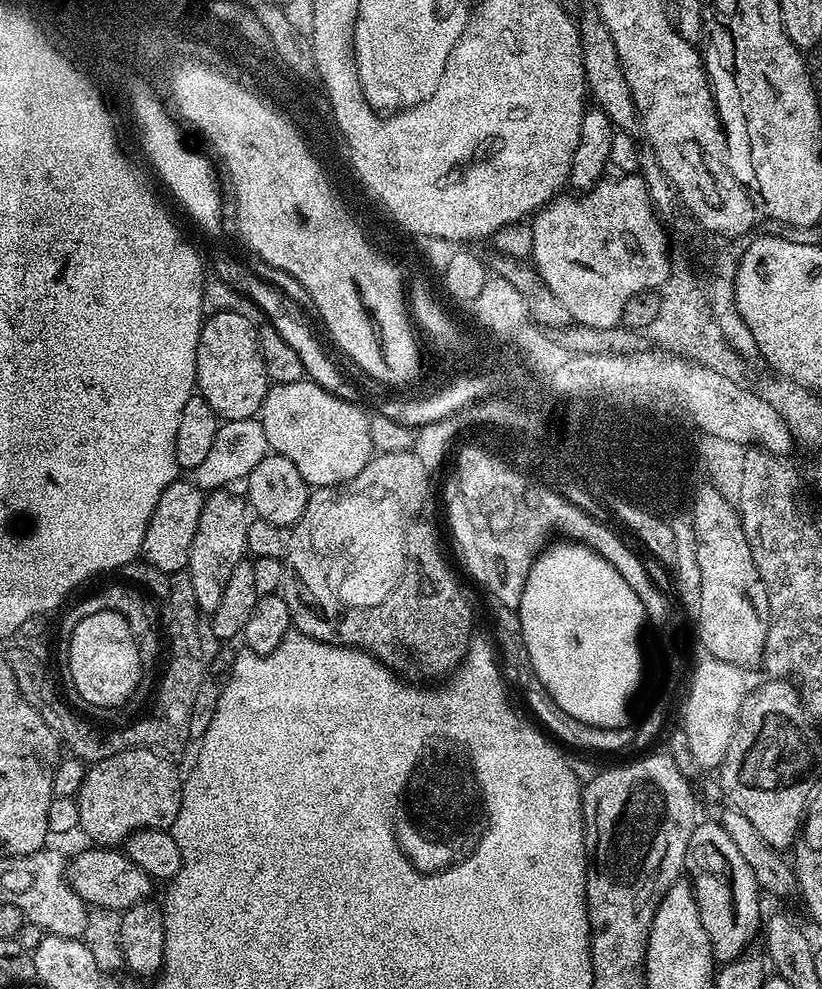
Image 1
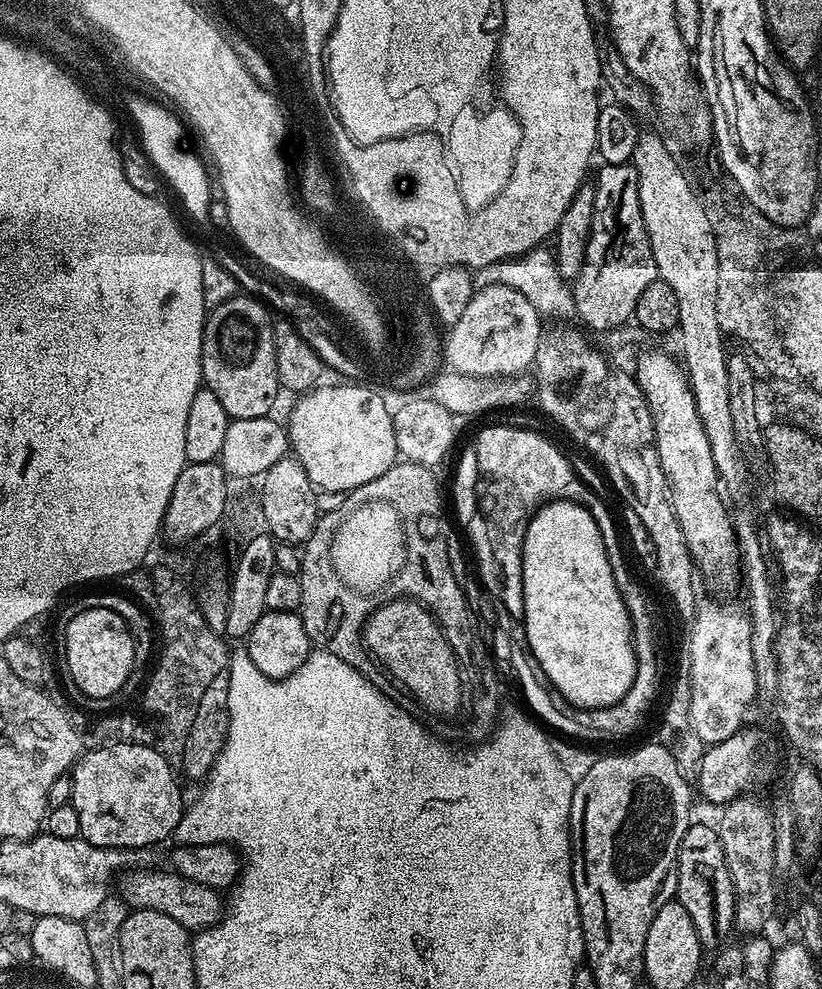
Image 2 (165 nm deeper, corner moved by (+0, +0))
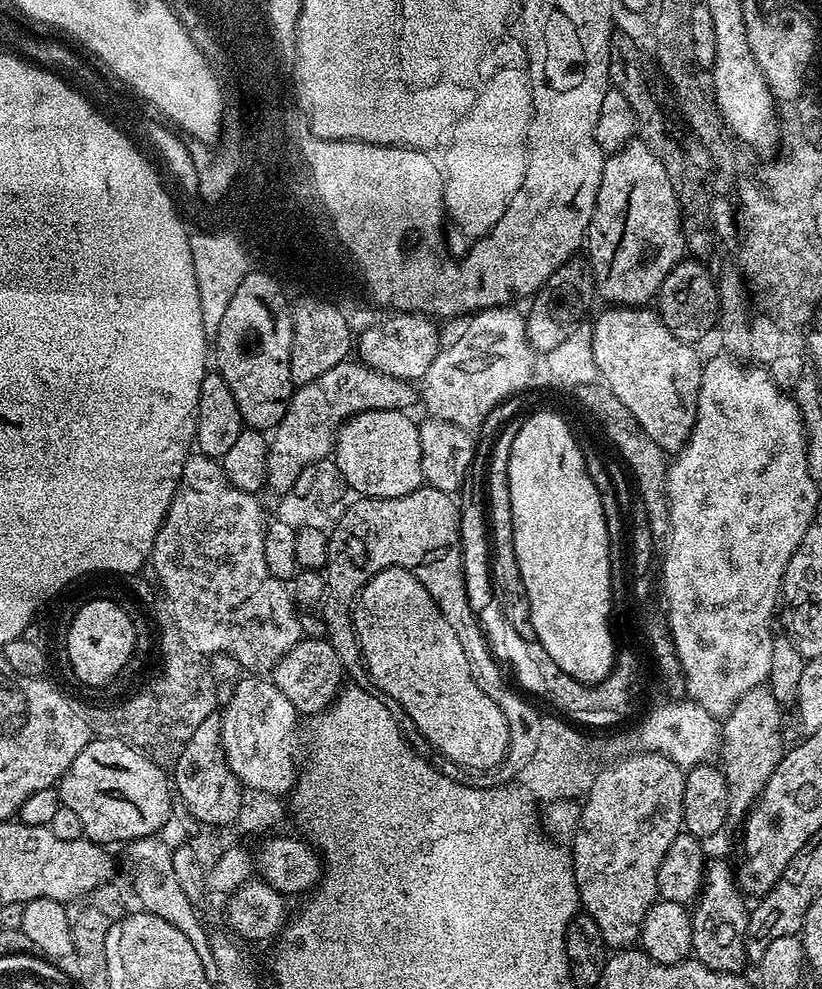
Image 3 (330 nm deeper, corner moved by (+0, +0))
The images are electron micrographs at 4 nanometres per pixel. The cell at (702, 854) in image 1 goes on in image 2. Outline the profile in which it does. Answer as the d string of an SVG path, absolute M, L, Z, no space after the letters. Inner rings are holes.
M689 823L680 843L675 899L686 906L686 914L690 914L690 922L694 922L694 930L705 949L714 947L728 931L733 931L736 923L734 882L730 882L730 870L726 866L720 834L713 825L711 828L708 824Z

